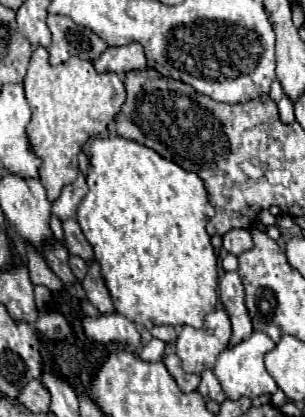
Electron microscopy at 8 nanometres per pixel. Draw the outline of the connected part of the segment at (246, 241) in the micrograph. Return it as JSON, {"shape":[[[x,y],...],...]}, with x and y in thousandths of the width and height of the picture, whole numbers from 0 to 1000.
{"shape":[[[767,547],[767,552],[754,552],[754,556],[734,561],[734,595],[754,609],[774,609],[780,614],[780,609],[820,600],[826,590],[833,590],[826,561],[807,547]]]}

